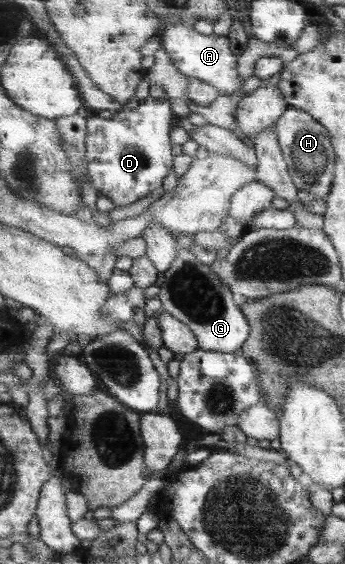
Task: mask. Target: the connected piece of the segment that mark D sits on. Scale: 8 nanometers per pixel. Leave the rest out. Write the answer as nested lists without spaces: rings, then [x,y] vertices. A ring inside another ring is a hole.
[[[149,96],[136,110],[125,108],[110,120],[93,114],[88,119],[86,146],[88,178],[97,194],[107,196],[116,208],[131,206],[151,192],[163,188],[165,178],[173,170],[177,147],[172,139],[176,122],[171,100]]]

